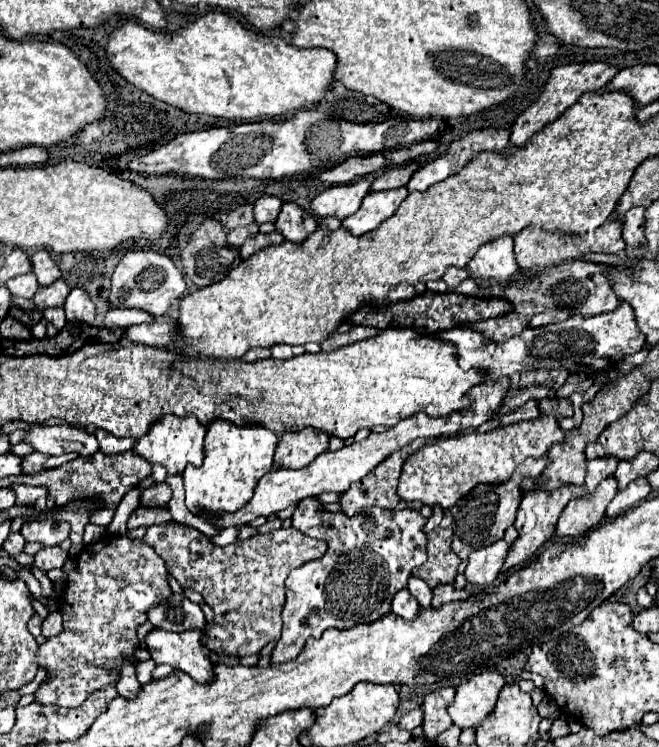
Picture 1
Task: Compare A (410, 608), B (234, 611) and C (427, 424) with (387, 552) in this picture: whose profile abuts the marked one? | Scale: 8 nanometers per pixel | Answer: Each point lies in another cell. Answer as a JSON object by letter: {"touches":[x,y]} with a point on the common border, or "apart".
{"A":{"touches":[394,596]},"B":{"touches":[299,567]},"C":{"touches":[305,498]}}

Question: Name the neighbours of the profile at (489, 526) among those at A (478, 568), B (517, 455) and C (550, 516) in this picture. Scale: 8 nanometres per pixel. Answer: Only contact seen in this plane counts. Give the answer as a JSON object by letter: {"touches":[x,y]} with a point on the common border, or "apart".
{"A":{"touches":[483,547]},"B":{"touches":[484,483]},"C":{"touches":[518,508]}}

